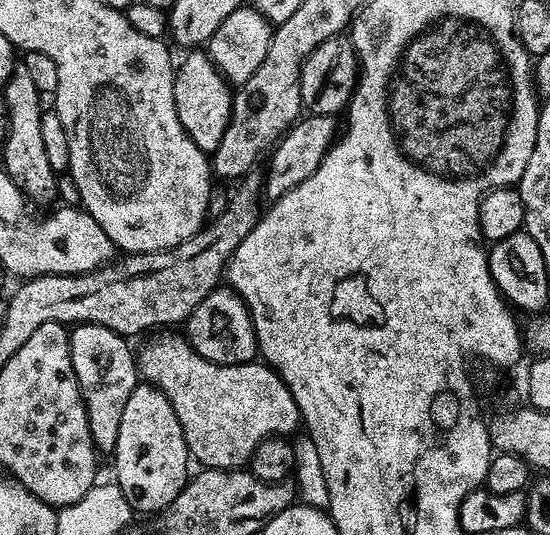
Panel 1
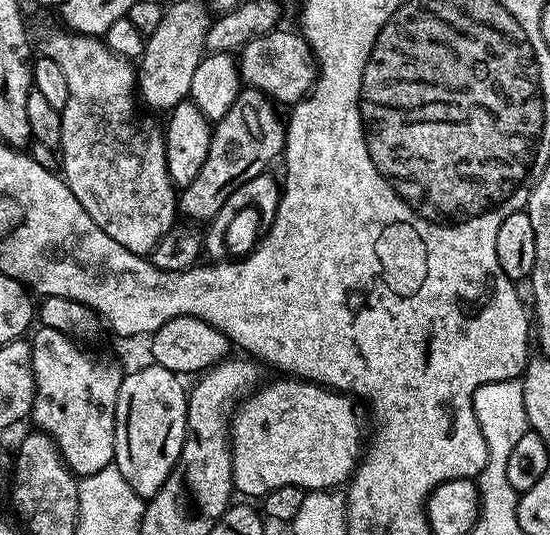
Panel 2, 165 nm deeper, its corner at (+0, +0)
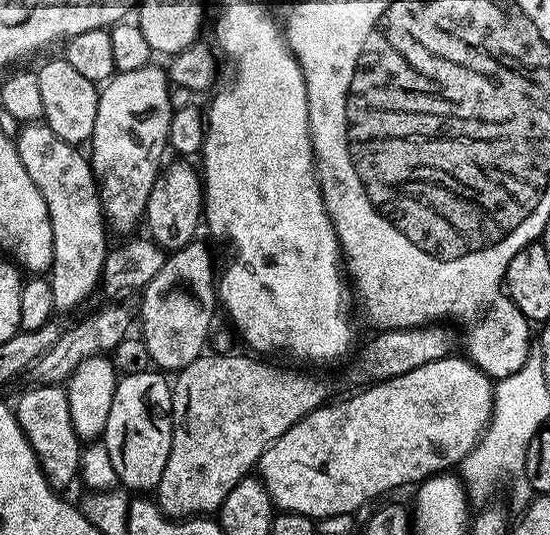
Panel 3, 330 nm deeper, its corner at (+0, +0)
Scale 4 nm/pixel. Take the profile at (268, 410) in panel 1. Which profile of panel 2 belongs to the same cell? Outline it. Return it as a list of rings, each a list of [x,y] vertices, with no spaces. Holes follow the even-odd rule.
[[[292,380],[285,381],[286,382],[268,385],[265,383],[259,390],[253,391],[232,414],[232,419],[230,421],[232,487],[237,493],[239,493],[239,495],[240,492],[244,495],[241,497],[252,498],[248,496],[257,496],[257,498],[263,498],[267,496],[268,493],[278,490],[279,488],[298,488],[309,492],[327,492],[329,490],[336,490],[340,488],[338,487],[339,484],[344,486],[351,481],[352,473],[356,471],[358,465],[361,463],[362,453],[366,448],[366,432],[364,436],[364,424],[360,421],[359,414],[356,413],[356,407],[358,407],[357,401],[343,392],[325,388],[319,384],[313,384],[311,382],[295,382]]]

